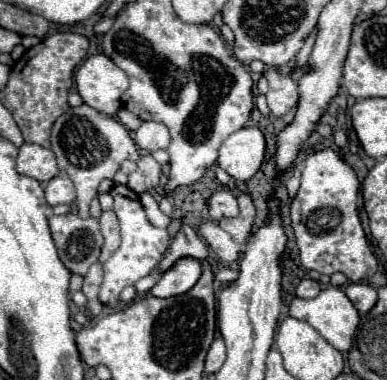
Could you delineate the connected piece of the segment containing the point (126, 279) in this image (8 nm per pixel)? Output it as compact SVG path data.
M113 186L111 192L113 196L113 212L119 218L119 226L121 226L121 246L119 250L109 258L109 262L105 262L105 278L101 284L101 302L107 306L113 306L119 302L119 294L125 286L133 286L139 278L147 276L163 258L163 254L167 252L169 244L171 244L171 236L167 230L155 228L147 216L145 210L141 206L139 196L127 188L127 186Z

